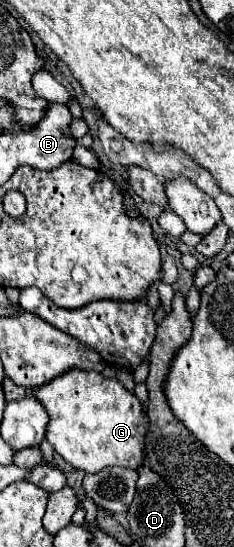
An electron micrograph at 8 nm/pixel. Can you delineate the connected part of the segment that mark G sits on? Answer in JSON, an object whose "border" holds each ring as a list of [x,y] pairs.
{"border":[[[69,369],[63,375],[49,381],[47,385],[33,389],[33,397],[47,409],[49,415],[49,429],[45,433],[45,439],[75,469],[81,469],[85,473],[99,473],[101,469],[113,465],[129,467],[129,469],[137,469],[141,465],[145,433],[147,433],[147,417],[137,397],[129,393],[119,381],[107,379],[97,371]]]}

